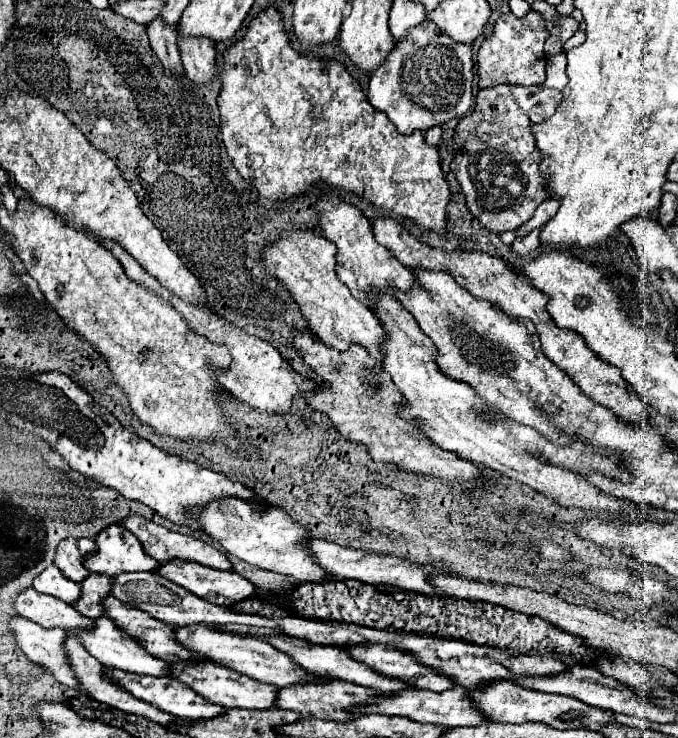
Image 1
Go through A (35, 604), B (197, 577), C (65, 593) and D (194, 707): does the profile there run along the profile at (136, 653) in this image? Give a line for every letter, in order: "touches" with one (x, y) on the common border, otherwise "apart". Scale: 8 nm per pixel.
A: touches (83, 629)
B: apart
C: apart
D: touches (138, 673)

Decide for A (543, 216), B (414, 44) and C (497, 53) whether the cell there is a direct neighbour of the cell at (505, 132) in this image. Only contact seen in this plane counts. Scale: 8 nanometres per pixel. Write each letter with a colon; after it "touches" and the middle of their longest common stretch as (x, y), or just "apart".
A: touches (534, 212)
B: touches (469, 108)
C: touches (512, 85)

